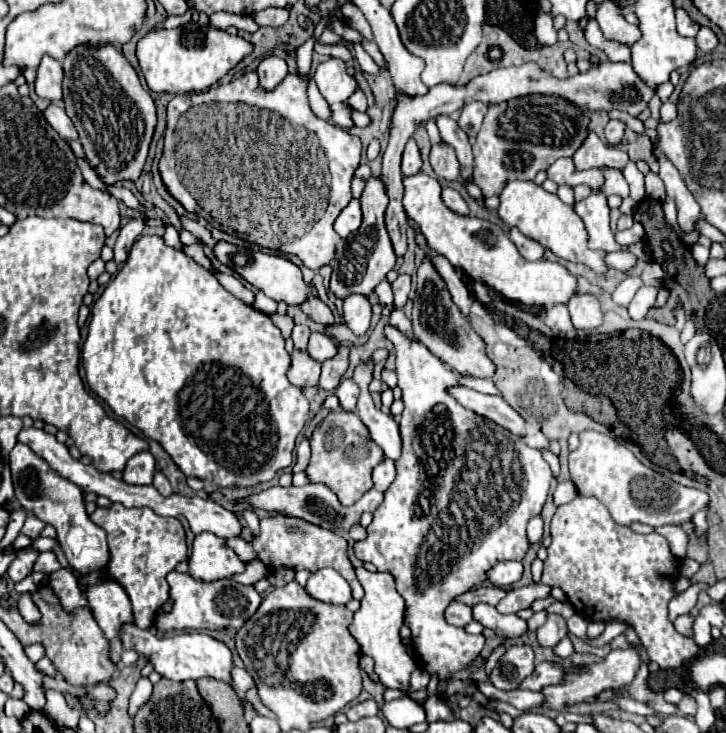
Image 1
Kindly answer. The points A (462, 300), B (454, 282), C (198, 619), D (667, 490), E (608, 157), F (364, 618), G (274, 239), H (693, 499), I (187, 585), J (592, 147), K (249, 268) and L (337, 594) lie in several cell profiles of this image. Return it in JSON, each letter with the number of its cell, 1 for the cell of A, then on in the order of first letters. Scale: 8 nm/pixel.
{"A":1,"B":1,"C":2,"D":3,"E":4,"F":5,"G":6,"H":3,"I":2,"J":4,"K":7,"L":8}

